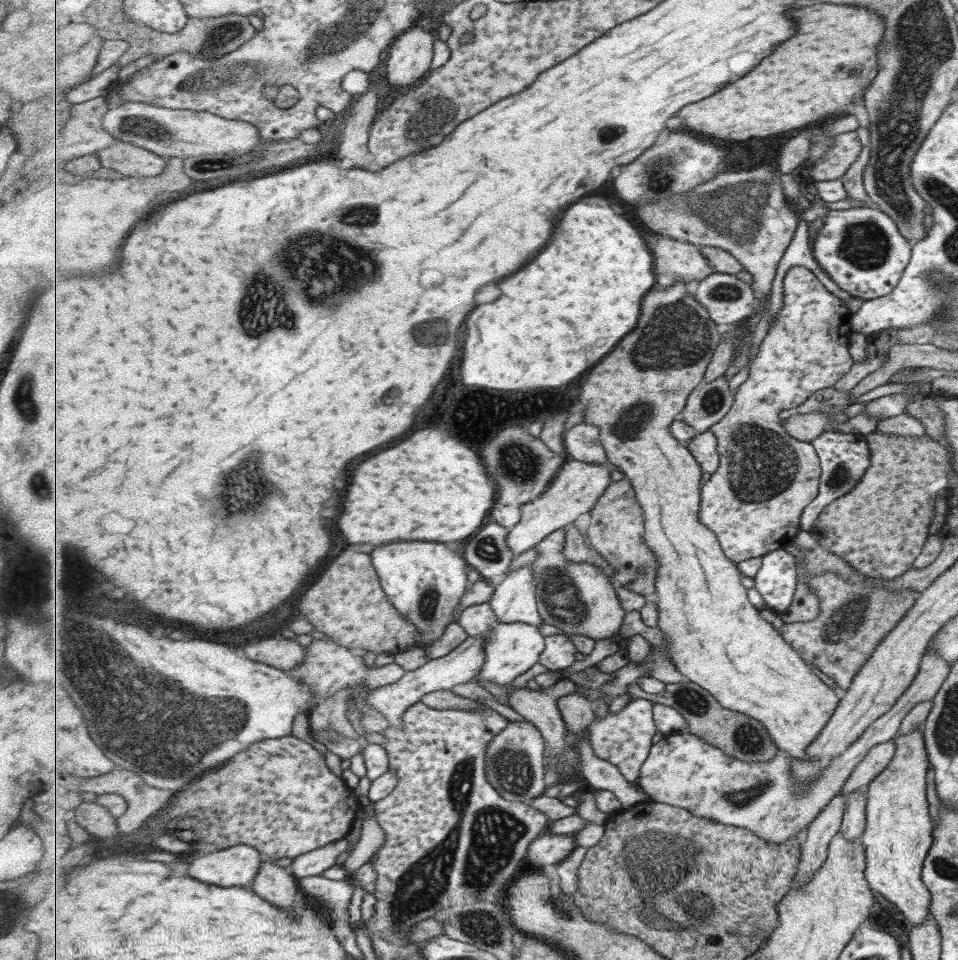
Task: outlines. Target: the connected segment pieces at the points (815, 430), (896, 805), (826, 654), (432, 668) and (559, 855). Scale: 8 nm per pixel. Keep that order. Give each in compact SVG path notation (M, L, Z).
M813 412L813 414L792 413L788 419L784 420L785 428L791 436L797 440L813 442L813 439L821 435L825 429L833 424L831 412Z
M923 730L896 734L891 738L895 752L887 767L866 787L864 829L859 838L867 864L864 876L873 892L897 907L910 925L921 924L929 910L929 894L921 882L923 859L933 843L932 820L927 813L925 775L928 761L923 744Z
M858 571L855 574L861 576L859 582L849 584L849 580L837 572L821 572L821 574L811 574L809 576L809 587L813 589L814 595L819 600L818 616L813 621L807 623L784 623L779 632L784 636L793 648L797 649L802 657L813 666L818 668L823 674L832 678L835 684L846 690L851 686L852 679L855 678L856 672L864 666L869 655L877 648L877 643L883 639L889 630L904 617L905 611L913 605L913 601L918 594L911 590L903 590L903 592L887 592L885 588L881 588L881 581L889 581L886 579L879 580L877 576L861 575Z
M469 636L463 644L460 644L447 656L435 658L427 661L418 669L407 671L399 682L370 689L366 693L365 702L371 708L377 708L381 715L385 716L386 720L389 720L389 727L403 726L403 712L407 712L413 704L421 701L425 694L431 694L435 690L447 690L457 686L457 684L463 684L463 682L478 680L481 667L483 667L483 663L487 659L485 639L487 639L485 636Z
M547 832L533 840L528 852L527 863L540 866L563 862L577 848L574 835L560 835Z

